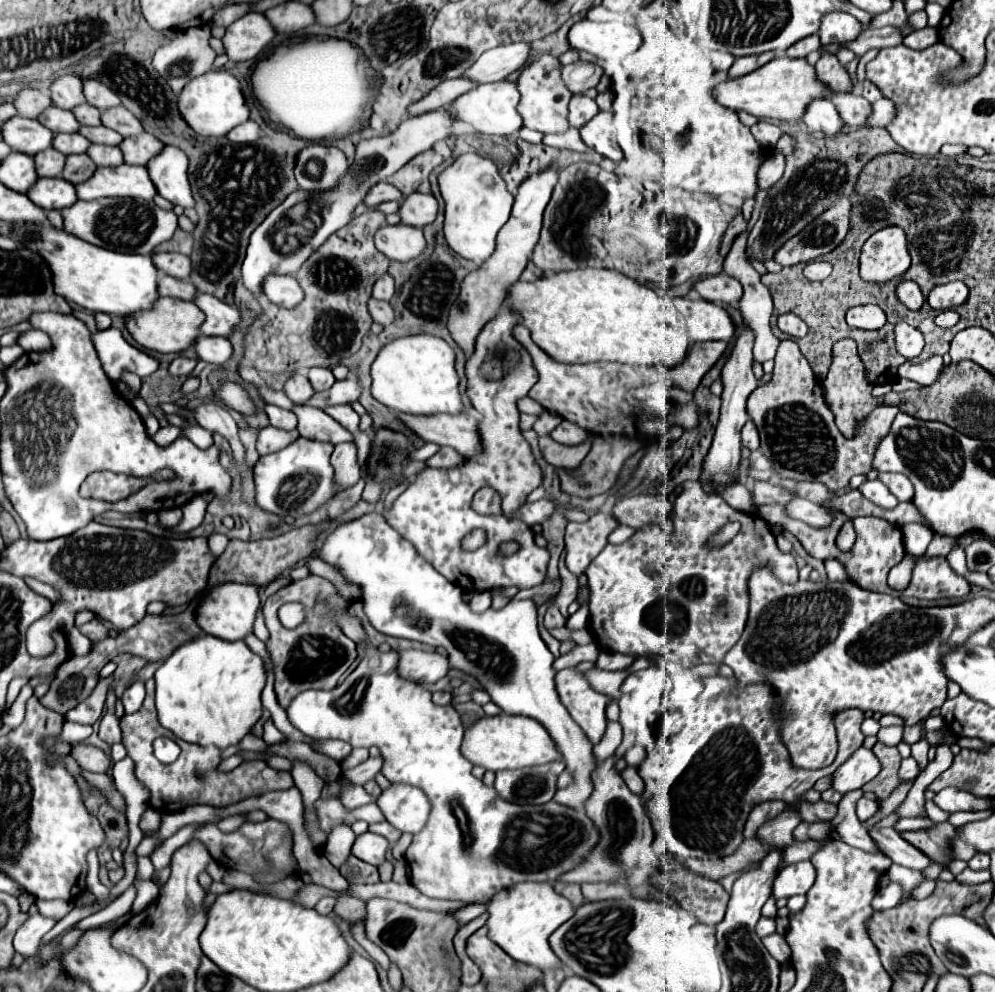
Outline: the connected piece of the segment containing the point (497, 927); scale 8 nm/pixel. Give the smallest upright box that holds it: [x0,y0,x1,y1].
[487,883,575,971]

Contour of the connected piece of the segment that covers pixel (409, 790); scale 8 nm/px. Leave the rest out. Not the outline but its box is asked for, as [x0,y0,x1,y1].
[377,783,431,835]

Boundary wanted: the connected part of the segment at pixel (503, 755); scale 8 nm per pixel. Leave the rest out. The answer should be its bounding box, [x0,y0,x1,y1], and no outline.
[461,713,561,771]

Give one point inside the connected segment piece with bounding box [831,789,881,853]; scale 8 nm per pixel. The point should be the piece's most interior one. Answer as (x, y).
(846, 827)

